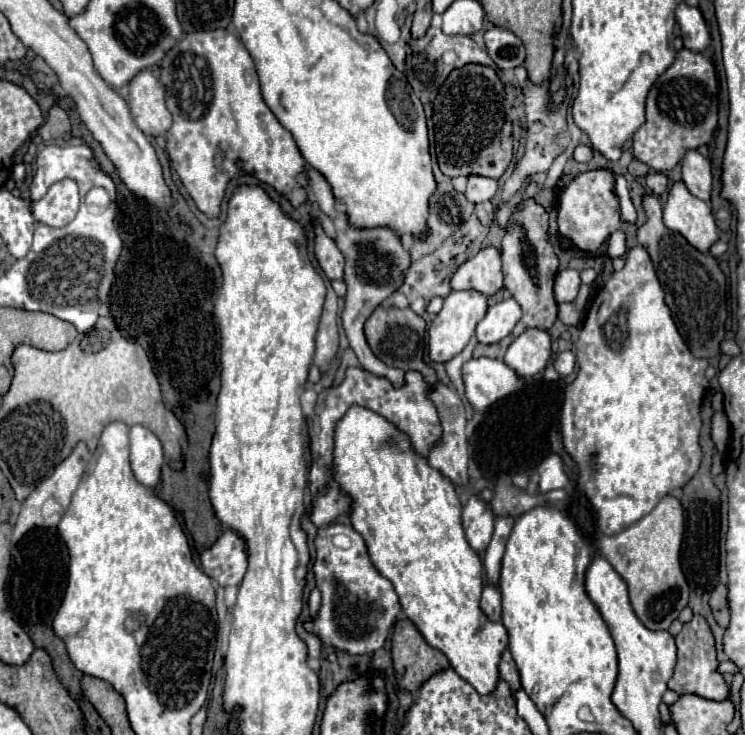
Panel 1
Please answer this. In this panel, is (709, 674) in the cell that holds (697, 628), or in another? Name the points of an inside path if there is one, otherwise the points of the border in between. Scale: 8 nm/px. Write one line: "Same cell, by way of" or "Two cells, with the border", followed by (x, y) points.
Same cell, by way of (703, 669)

